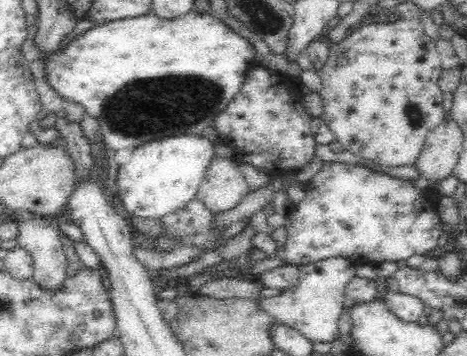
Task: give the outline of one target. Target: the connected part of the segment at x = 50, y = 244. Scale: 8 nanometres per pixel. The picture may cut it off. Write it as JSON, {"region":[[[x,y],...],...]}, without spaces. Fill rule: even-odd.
{"region":[[[38,215],[22,216],[18,221],[16,241],[18,246],[22,245],[32,255],[34,260],[32,280],[38,285],[38,288],[42,292],[48,292],[48,294],[60,292],[71,273],[68,269],[68,261],[66,261],[66,253],[64,252],[66,238],[59,227],[51,225]]]}

